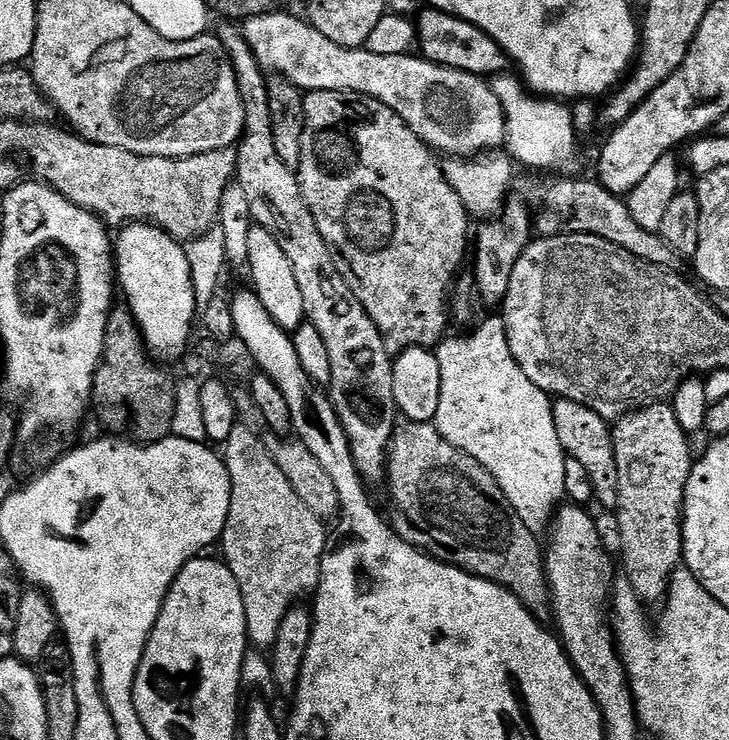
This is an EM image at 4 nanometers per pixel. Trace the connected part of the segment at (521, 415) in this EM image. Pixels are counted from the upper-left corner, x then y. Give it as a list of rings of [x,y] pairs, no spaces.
[[[503,319],[486,321],[480,332],[470,336],[460,336],[457,340],[445,338],[440,341],[435,353],[442,374],[442,394],[438,398],[438,414],[434,423],[442,438],[490,470],[502,494],[506,494],[512,511],[522,518],[522,522],[526,522],[529,530],[537,534],[547,533],[558,509],[566,500],[566,453],[558,440],[552,413],[553,401],[547,392],[534,386],[534,382],[522,374],[522,366],[518,366],[514,354],[510,354]]]

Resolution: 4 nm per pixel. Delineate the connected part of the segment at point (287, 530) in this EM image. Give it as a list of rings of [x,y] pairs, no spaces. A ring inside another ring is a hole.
[[[238,422],[230,432],[230,438],[224,445],[224,461],[227,466],[228,476],[231,479],[231,502],[230,514],[226,518],[226,526],[224,527],[224,535],[222,537],[222,545],[224,544],[224,553],[222,559],[227,564],[228,569],[234,574],[234,578],[238,578],[238,586],[242,590],[242,606],[246,606],[246,626],[248,627],[248,642],[251,647],[261,650],[271,649],[273,643],[278,638],[279,627],[286,618],[286,614],[292,608],[297,607],[301,603],[303,596],[311,597],[315,593],[316,587],[320,585],[320,560],[324,557],[326,549],[329,547],[328,536],[324,533],[326,528],[325,521],[320,520],[314,514],[314,510],[310,510],[303,502],[302,498],[294,491],[294,486],[290,484],[290,480],[286,478],[286,474],[278,469],[278,464],[274,462],[273,456],[270,455],[267,443],[244,422]]]

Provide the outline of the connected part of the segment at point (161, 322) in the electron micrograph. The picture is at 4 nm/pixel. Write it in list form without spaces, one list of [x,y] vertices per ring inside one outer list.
[[[130,224],[121,232],[124,233],[120,240],[118,236],[118,284],[124,287],[128,295],[126,307],[140,327],[144,344],[153,357],[161,361],[179,361],[189,351],[188,339],[192,336],[192,323],[198,320],[194,278],[190,278],[190,262],[185,245],[154,224]]]

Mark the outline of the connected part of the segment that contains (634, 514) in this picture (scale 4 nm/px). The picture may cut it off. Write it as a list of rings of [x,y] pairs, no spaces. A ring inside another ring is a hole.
[[[671,403],[649,404],[615,421],[612,428],[614,454],[620,479],[620,507],[615,513],[620,523],[620,552],[624,555],[626,583],[636,591],[645,605],[659,605],[667,597],[668,586],[684,559],[684,495],[692,473],[694,455],[688,445],[689,433],[678,426]]]

